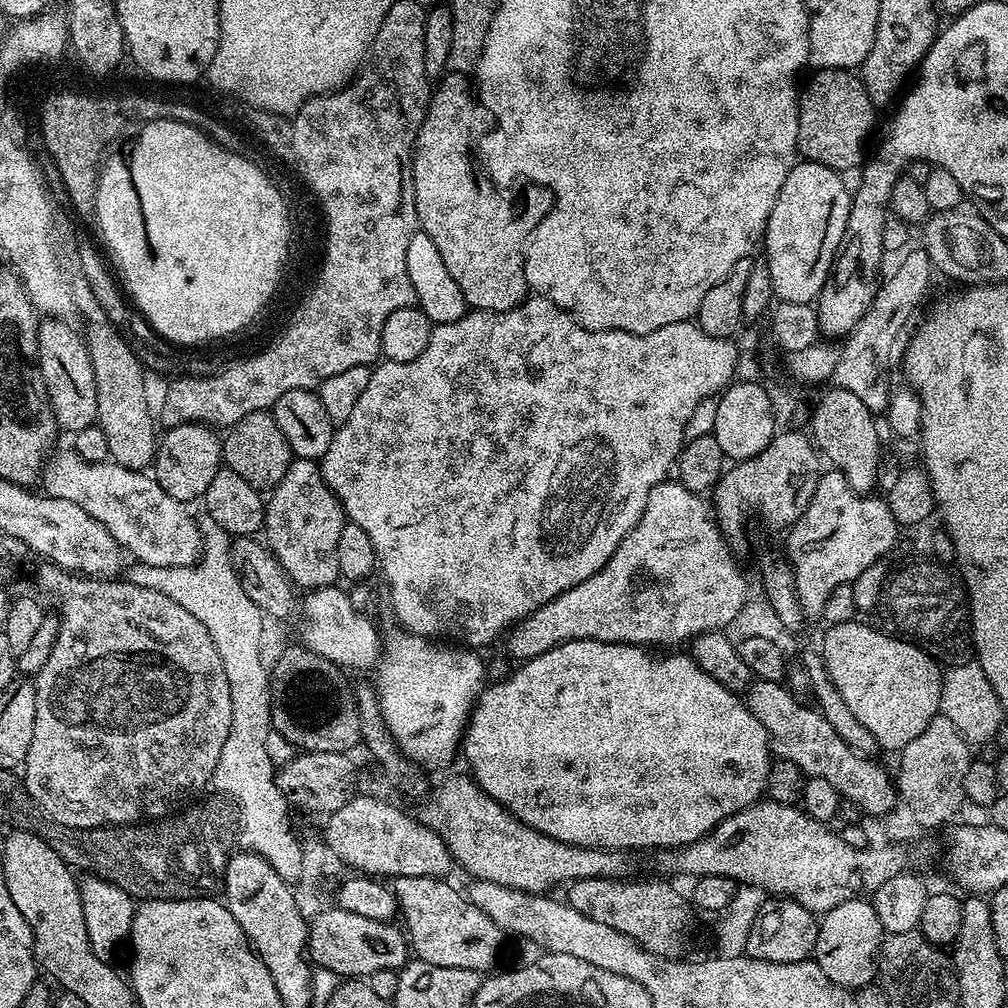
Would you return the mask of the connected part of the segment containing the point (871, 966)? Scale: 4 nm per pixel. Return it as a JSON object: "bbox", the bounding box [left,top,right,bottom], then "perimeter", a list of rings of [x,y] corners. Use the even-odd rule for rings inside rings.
{"bbox":[814,899,885,990],"perimeter":[[[867,899],[842,902],[819,917],[818,938],[814,959],[817,966],[838,986],[855,990],[873,983],[878,976],[880,945],[884,943],[885,931],[878,914]]]}

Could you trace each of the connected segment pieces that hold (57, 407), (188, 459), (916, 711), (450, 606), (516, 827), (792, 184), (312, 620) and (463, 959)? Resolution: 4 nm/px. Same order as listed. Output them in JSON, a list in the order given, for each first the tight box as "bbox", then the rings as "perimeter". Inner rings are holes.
[{"bbox":[36,318,98,434],"perimeter":[[[44,318],[39,321],[36,337],[40,347],[40,369],[42,378],[46,382],[48,401],[52,404],[52,413],[56,416],[56,423],[68,434],[75,434],[78,430],[86,430],[97,423],[96,411],[98,410],[98,394],[95,392],[94,368],[85,344],[85,337],[71,328],[68,320]]]},{"bbox":[154,424,222,502],"perimeter":[[[179,424],[163,433],[156,450],[154,477],[170,497],[183,502],[199,501],[206,494],[214,474],[222,466],[222,440],[209,425]]]},{"bbox":[824,620,944,749],"perimeter":[[[851,620],[834,624],[824,636],[824,665],[838,686],[838,694],[846,698],[850,714],[874,734],[881,749],[905,748],[940,712],[944,672],[931,654],[907,639],[895,640],[868,624]]]},{"bbox":[320,295,741,650],"perimeter":[[[533,295],[514,310],[469,310],[454,322],[435,325],[426,350],[422,350],[414,362],[384,360],[377,363],[372,368],[370,383],[366,390],[362,390],[350,418],[333,431],[330,446],[322,457],[320,473],[343,504],[345,517],[370,534],[379,571],[384,571],[384,580],[388,583],[392,608],[404,623],[401,625],[413,636],[439,638],[480,650],[483,644],[498,639],[500,635],[501,639],[512,625],[538,610],[538,606],[598,574],[598,570],[610,562],[622,538],[626,538],[642,518],[650,490],[669,479],[676,461],[680,459],[680,449],[686,443],[684,431],[686,422],[690,422],[690,414],[698,410],[702,401],[715,397],[733,383],[736,364],[741,357],[734,345],[732,340],[706,334],[695,322],[662,326],[662,330],[641,336],[618,330],[595,332],[583,328],[554,302]]]},{"bbox":[418,774,629,894],"perimeter":[[[464,774],[457,780],[448,780],[440,789],[433,791],[423,801],[424,809],[418,812],[418,819],[430,830],[434,830],[446,842],[453,861],[460,864],[469,873],[469,877],[478,880],[498,882],[498,886],[506,886],[523,892],[548,894],[553,891],[555,884],[567,885],[574,880],[582,878],[594,878],[606,876],[609,878],[624,878],[629,875],[628,860],[623,851],[610,848],[580,848],[576,844],[563,844],[538,830],[534,830],[529,824],[523,824],[521,820],[505,810],[492,796],[488,796],[480,785],[472,779],[471,775]]]},{"bbox":[762,159,852,304],"perimeter":[[[806,159],[786,174],[762,241],[762,252],[764,248],[763,255],[770,266],[772,294],[777,301],[812,304],[829,283],[852,205],[852,192],[844,185],[844,179],[835,168]]]},{"bbox":[303,586,382,669],"perimeter":[[[340,586],[314,588],[303,597],[304,647],[314,650],[322,658],[334,662],[339,668],[375,669],[382,651],[382,632],[376,629],[374,621],[363,611],[351,605],[347,591]]]},{"bbox":[391,876,506,974],"perimeter":[[[398,876],[391,881],[396,907],[402,916],[404,912],[403,927],[411,951],[415,959],[425,960],[434,966],[454,966],[481,974],[491,973],[497,967],[500,943],[506,940],[506,934],[493,920],[486,918],[478,906],[470,903],[461,889],[459,892],[448,882],[434,876]]]}]

